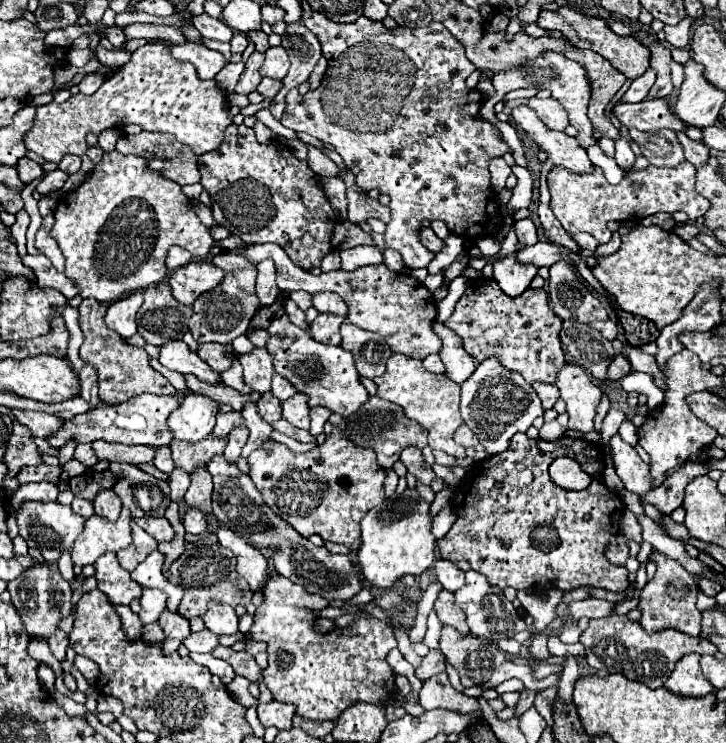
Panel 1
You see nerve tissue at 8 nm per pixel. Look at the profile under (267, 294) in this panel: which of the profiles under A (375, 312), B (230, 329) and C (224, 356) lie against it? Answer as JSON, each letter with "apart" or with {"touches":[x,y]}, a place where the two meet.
{"A":{"touches":[275,272]},"B":{"touches":[255,287]},"C":"apart"}

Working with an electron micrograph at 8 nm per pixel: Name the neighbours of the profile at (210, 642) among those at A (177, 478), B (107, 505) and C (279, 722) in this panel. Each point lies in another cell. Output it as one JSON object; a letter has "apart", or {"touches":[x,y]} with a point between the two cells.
{"A":"apart","B":"apart","C":"apart"}

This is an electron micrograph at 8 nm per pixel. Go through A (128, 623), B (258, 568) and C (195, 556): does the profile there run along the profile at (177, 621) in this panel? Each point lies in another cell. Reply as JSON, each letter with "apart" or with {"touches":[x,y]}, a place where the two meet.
{"A":"apart","B":"apart","C":{"touches":[182,615]}}

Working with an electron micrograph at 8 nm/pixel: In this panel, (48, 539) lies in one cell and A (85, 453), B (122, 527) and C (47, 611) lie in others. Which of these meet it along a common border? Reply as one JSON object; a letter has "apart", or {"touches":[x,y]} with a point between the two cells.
{"A":"apart","B":{"touches":[78,535]},"C":{"touches":[51,565]}}

